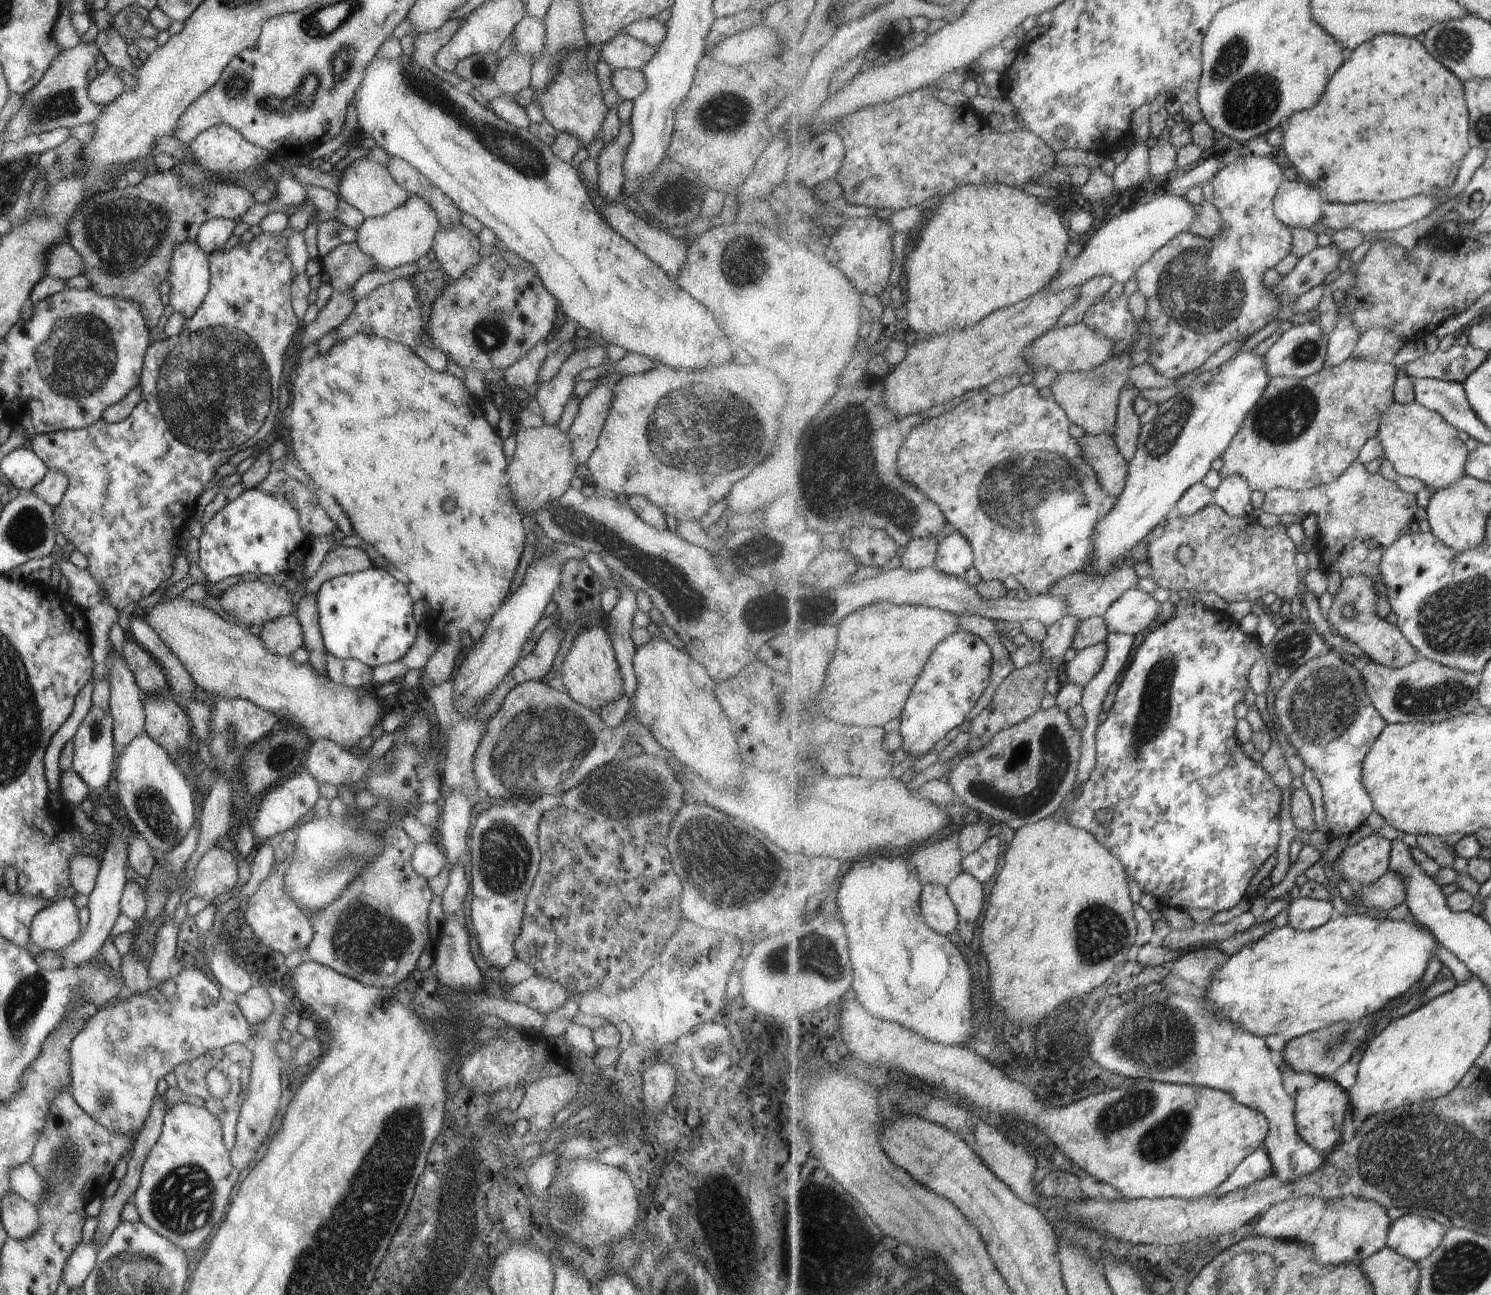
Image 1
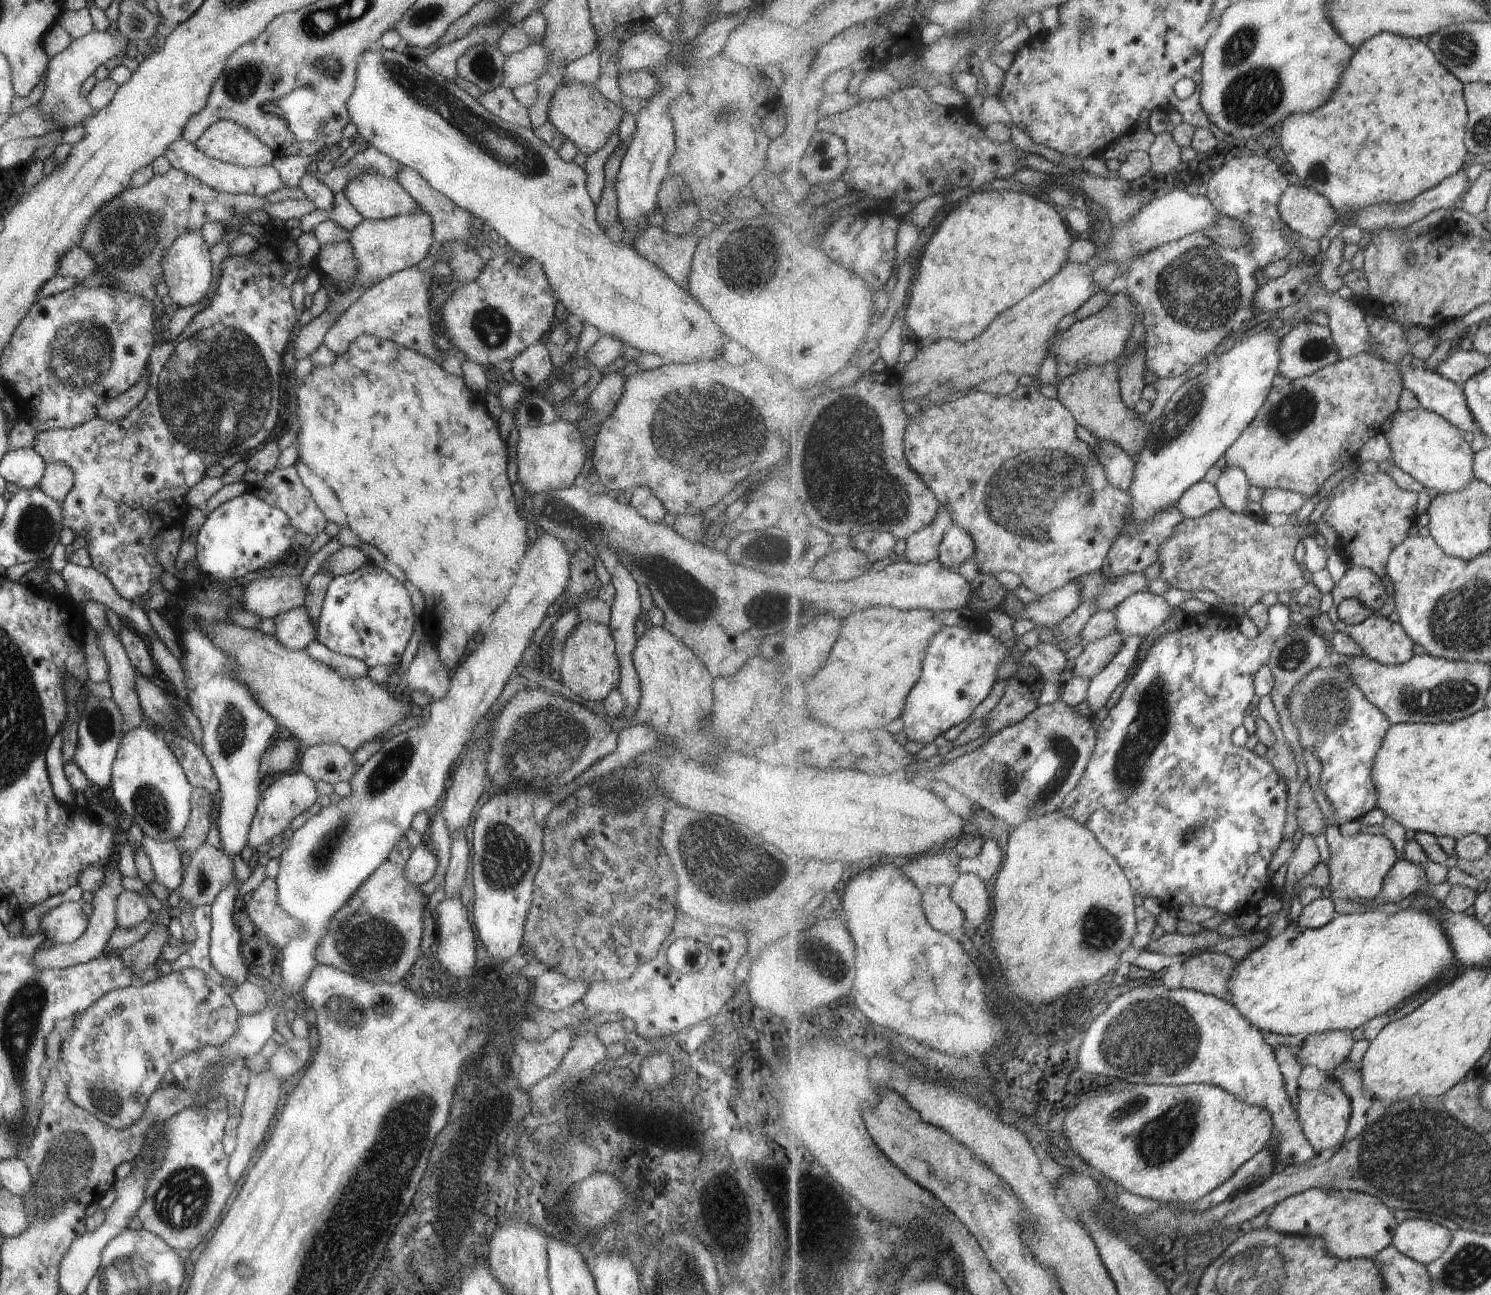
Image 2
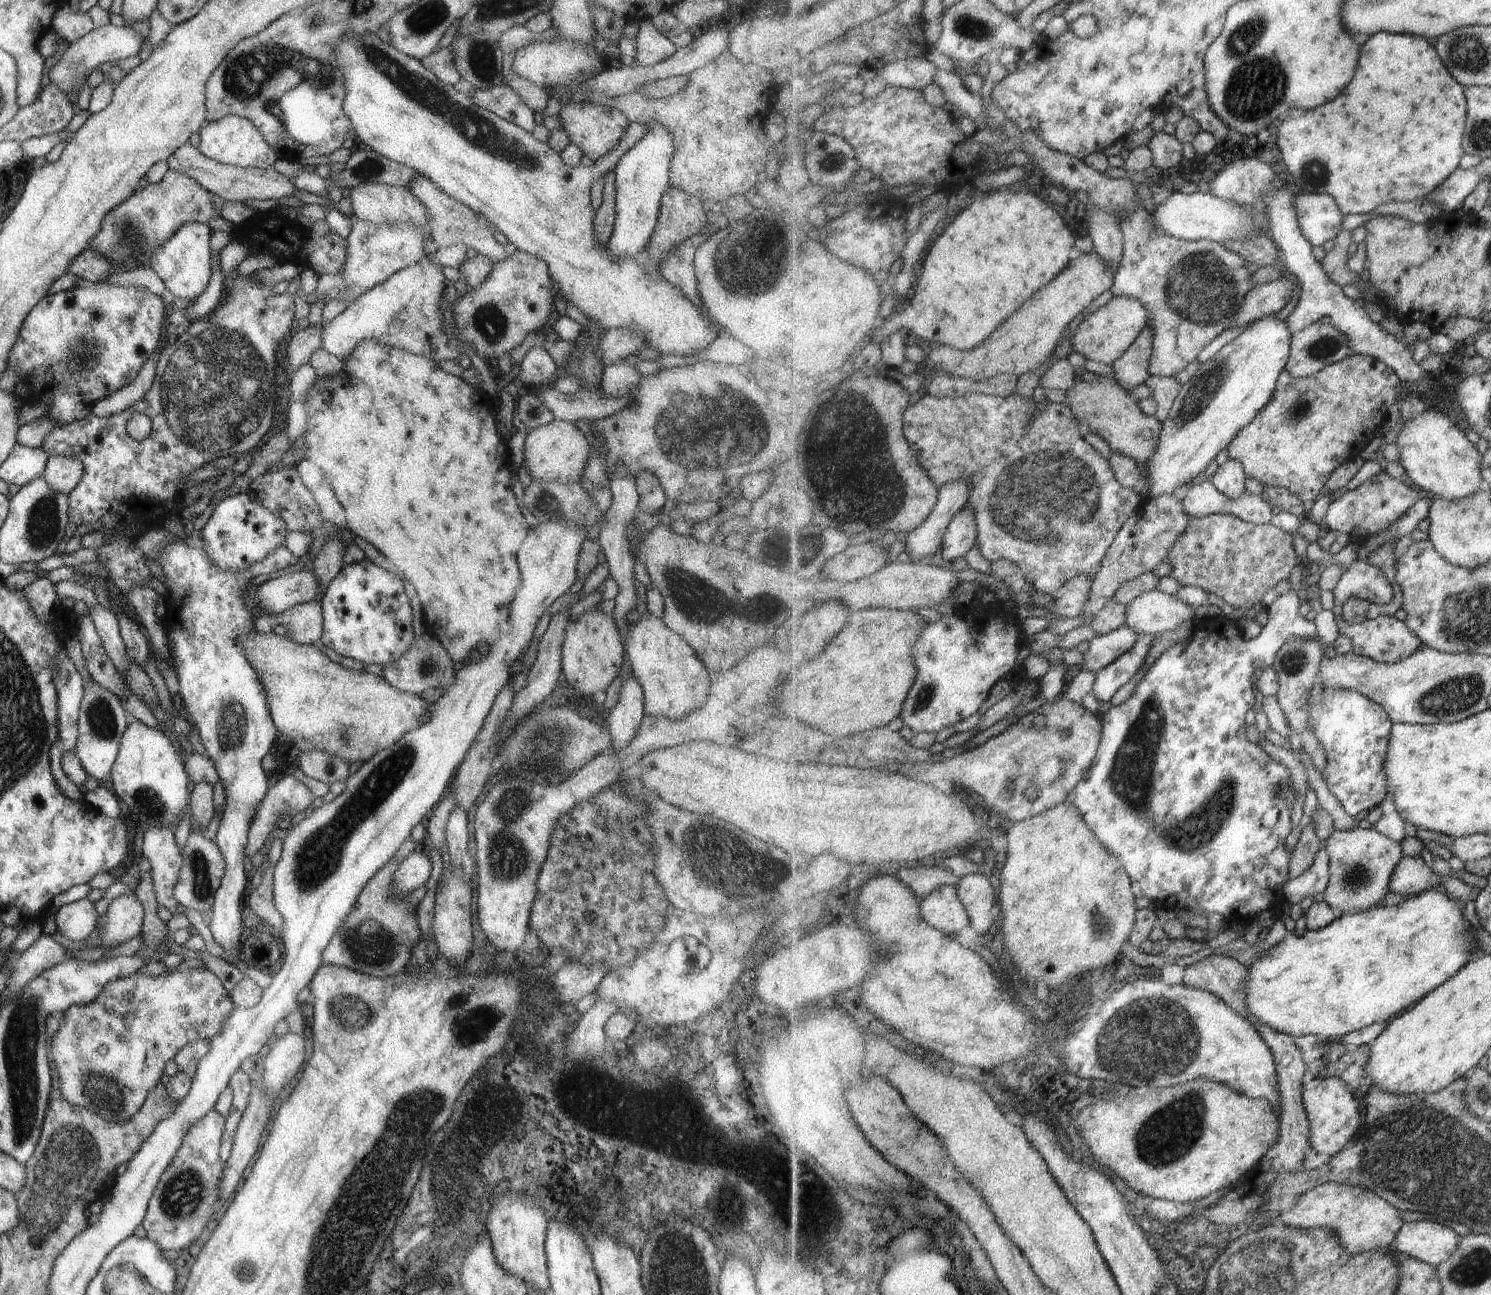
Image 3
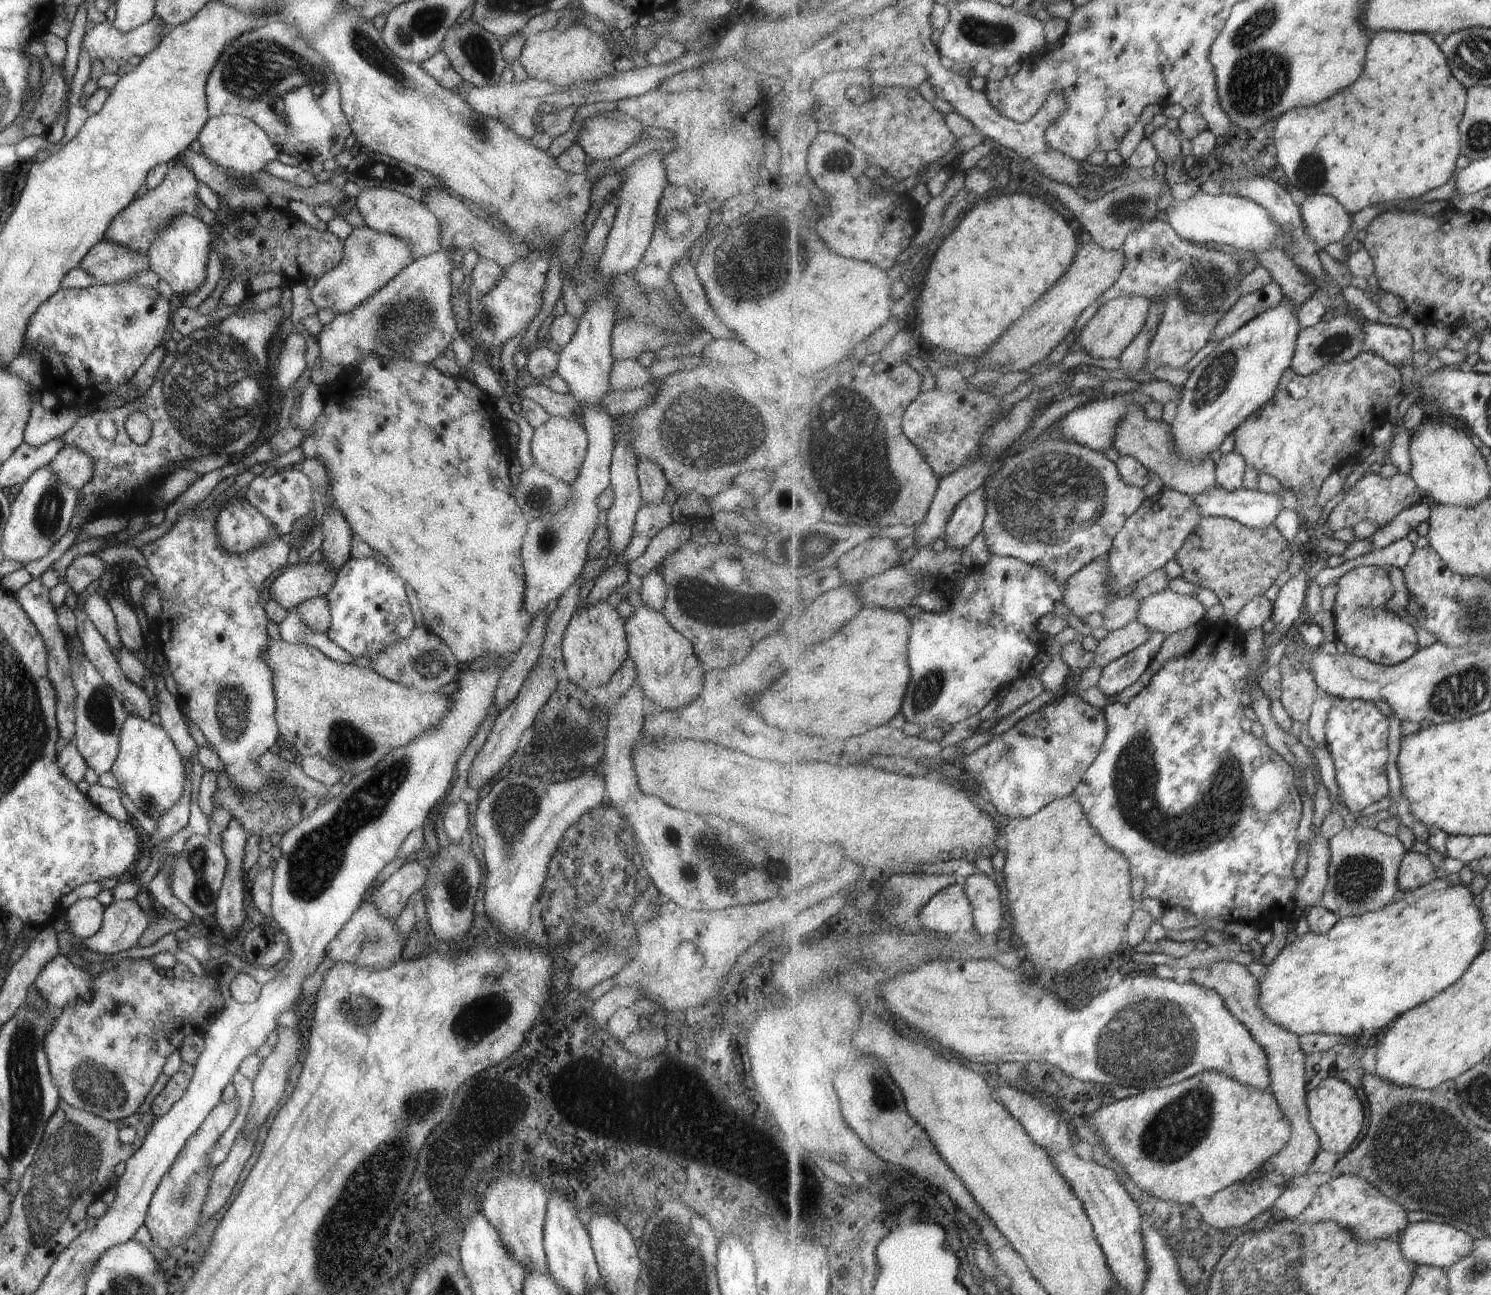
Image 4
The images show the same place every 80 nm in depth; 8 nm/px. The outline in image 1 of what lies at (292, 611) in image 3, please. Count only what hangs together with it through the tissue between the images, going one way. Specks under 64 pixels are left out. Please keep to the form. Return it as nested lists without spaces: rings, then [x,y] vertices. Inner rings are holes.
[[[293,614],[263,623],[257,636],[267,652],[284,657],[302,646],[303,640],[298,618]]]

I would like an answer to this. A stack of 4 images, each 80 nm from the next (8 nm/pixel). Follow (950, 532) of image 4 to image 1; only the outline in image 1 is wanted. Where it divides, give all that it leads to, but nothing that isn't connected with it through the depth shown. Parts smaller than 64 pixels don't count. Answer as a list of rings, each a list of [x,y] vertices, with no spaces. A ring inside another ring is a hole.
[[[959,531],[945,537],[938,546],[938,558],[934,567],[940,573],[964,579],[967,571],[974,567],[974,550],[971,543]]]

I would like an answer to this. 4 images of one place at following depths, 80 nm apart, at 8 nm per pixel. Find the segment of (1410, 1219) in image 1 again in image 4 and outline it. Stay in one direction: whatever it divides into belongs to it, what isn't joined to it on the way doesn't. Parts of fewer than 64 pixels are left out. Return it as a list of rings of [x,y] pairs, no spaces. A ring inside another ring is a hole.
[[[1424,1221],[1421,1223],[1409,1223],[1405,1232],[1397,1239],[1401,1248],[1404,1248],[1405,1257],[1414,1261],[1417,1265],[1430,1265],[1441,1269],[1455,1266],[1465,1256],[1471,1256],[1475,1248],[1475,1239],[1465,1230],[1456,1228],[1455,1224],[1447,1225]]]

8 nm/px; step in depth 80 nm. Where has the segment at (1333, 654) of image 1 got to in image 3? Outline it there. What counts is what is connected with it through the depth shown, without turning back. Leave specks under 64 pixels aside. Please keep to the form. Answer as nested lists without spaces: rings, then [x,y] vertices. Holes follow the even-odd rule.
[[[1319,680],[1319,683],[1322,685],[1321,692],[1317,694],[1317,692],[1313,690],[1313,698],[1311,697],[1308,700],[1308,704],[1310,705],[1308,728],[1314,731],[1316,739],[1321,743],[1321,746],[1325,749],[1326,752],[1327,766],[1326,769],[1321,773],[1321,775],[1323,780],[1327,784],[1328,790],[1339,800],[1345,812],[1347,812],[1347,814],[1351,815],[1354,818],[1355,816],[1357,816],[1357,814],[1365,812],[1365,810],[1369,811],[1376,806],[1380,806],[1380,804],[1386,799],[1386,796],[1389,794],[1389,788],[1386,784],[1385,760],[1387,753],[1389,752],[1390,734],[1395,722],[1391,720],[1391,717],[1383,708],[1383,705],[1369,700],[1366,696],[1359,694],[1357,691],[1352,691],[1349,689],[1327,689],[1326,686],[1323,685],[1323,682],[1321,682],[1321,680]]]

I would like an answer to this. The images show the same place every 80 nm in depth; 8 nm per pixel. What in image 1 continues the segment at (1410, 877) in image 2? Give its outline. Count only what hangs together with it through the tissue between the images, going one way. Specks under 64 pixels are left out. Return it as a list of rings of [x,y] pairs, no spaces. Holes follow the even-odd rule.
[[[1387,873],[1372,885],[1354,887],[1356,895],[1354,899],[1347,899],[1355,906],[1365,906],[1365,908],[1375,908],[1379,911],[1387,912],[1407,900],[1406,886],[1402,878],[1397,873]]]

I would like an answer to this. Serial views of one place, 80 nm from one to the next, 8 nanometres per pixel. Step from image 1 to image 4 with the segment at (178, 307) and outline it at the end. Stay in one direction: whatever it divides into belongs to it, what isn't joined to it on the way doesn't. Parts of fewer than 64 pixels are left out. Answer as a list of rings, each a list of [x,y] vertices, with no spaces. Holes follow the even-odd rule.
[[[177,214],[171,222],[157,232],[151,242],[147,256],[149,269],[159,278],[163,278],[175,294],[193,293],[206,278],[206,263],[210,232],[207,225],[191,214]]]

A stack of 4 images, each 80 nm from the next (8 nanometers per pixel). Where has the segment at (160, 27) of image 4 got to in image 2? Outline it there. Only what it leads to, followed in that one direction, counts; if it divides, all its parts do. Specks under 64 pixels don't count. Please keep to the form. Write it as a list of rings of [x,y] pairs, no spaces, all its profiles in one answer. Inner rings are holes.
[[[91,30],[83,36],[73,39],[65,50],[54,54],[48,60],[42,94],[35,104],[40,110],[41,116],[50,115],[62,130],[73,127],[77,122],[91,117],[95,112],[86,97],[79,93],[79,88],[97,66],[109,58],[113,58],[114,55],[125,54],[127,42],[128,39],[117,30],[114,37],[110,36],[107,30]]]

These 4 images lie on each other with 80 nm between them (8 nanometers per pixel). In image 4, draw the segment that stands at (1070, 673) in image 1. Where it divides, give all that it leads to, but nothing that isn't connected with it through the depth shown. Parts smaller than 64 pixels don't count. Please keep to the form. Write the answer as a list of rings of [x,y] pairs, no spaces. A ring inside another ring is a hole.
[[[1136,621],[1123,629],[1111,631],[1094,650],[1094,667],[1105,669],[1111,662],[1147,644],[1154,636],[1153,630]]]

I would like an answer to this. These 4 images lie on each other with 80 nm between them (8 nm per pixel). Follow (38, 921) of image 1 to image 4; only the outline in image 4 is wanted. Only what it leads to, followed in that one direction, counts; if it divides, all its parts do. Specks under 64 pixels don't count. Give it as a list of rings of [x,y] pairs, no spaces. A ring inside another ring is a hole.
[[[94,897],[73,902],[65,912],[66,931],[79,940],[89,939],[101,928],[105,907]]]

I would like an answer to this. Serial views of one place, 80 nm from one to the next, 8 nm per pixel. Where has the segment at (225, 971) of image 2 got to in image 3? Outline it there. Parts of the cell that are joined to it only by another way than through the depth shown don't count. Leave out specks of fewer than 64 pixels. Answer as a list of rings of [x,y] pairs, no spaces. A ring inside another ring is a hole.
[[[192,528],[189,532],[176,532],[172,542],[167,543],[157,553],[157,562],[163,573],[163,588],[169,594],[169,608],[163,617],[162,628],[167,639],[169,648],[169,661],[175,672],[177,684],[179,684],[179,697],[193,724],[197,727],[199,741],[207,757],[212,761],[217,777],[221,780],[225,795],[225,805],[222,811],[219,828],[215,836],[215,845],[223,856],[224,872],[220,886],[213,894],[214,902],[209,912],[207,924],[215,944],[229,955],[236,955],[239,935],[241,934],[241,918],[239,913],[239,898],[243,894],[243,888],[247,884],[247,875],[243,872],[244,849],[247,841],[248,829],[252,817],[256,812],[258,803],[267,792],[265,773],[260,765],[261,759],[268,753],[275,740],[275,729],[271,712],[267,708],[267,698],[263,689],[262,681],[255,668],[249,664],[247,656],[243,654],[243,648],[239,646],[239,640],[247,634],[257,632],[254,622],[257,616],[251,614],[251,609],[245,604],[241,591],[249,589],[261,579],[276,575],[283,571],[286,566],[295,564],[297,559],[283,545],[273,548],[265,554],[261,560],[251,562],[241,572],[227,572],[219,566],[215,566],[203,548],[201,529]]]

